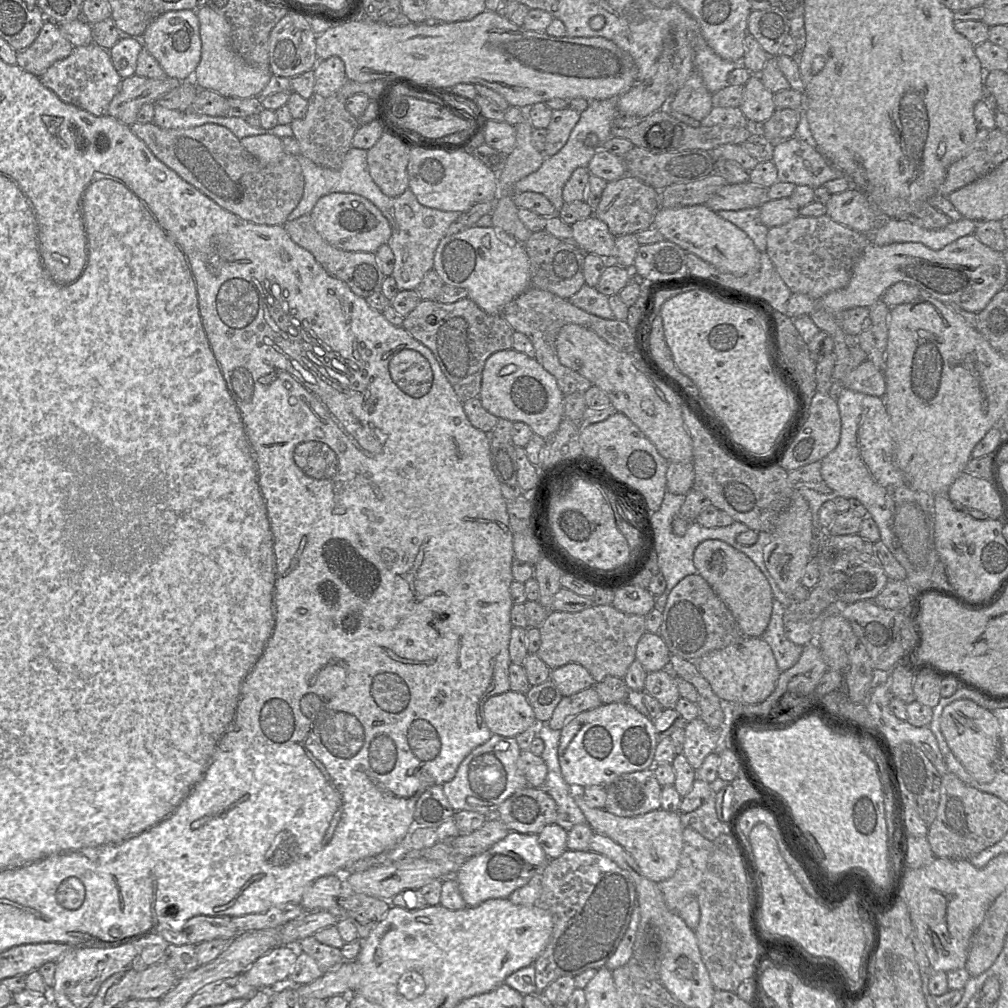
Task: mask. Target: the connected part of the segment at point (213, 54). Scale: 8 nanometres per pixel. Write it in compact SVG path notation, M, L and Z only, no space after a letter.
M208 5L198 7L196 14L199 20L201 39L201 59L194 71L193 81L201 89L209 89L225 98L257 97L269 82L272 72L250 65L234 49L231 39L231 27L224 16Z

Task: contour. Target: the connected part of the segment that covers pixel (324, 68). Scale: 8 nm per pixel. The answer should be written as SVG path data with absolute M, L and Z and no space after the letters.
M338 56L319 60L313 70L315 76L314 93L323 97L333 95L348 80L345 64Z

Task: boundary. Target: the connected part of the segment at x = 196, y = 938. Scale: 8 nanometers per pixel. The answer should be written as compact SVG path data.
M194 916L181 925L170 925L159 931L159 940L165 944L174 945L197 945L204 941L209 941L217 938L232 940L240 932L232 923L232 917L217 917L217 916Z

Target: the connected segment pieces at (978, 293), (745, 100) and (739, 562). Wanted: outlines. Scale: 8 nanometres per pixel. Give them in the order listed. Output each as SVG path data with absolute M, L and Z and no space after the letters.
M974 234L963 236L940 250L932 250L919 242L893 243L877 246L870 243L855 262L846 287L832 291L819 299L792 293L786 315L797 318L815 310L825 310L833 316L855 307L869 308L881 299L885 291L898 282L906 282L921 290L923 296L943 303L954 303L962 309L978 313L994 295L1005 289L1007 266L1003 253L981 243Z
M751 74L744 85L739 109L752 126L761 126L776 110L773 93L764 87L757 74Z
M708 539L695 548L693 563L716 595L726 604L741 632L748 637L761 637L772 613L773 593L757 565L745 554L722 540Z

